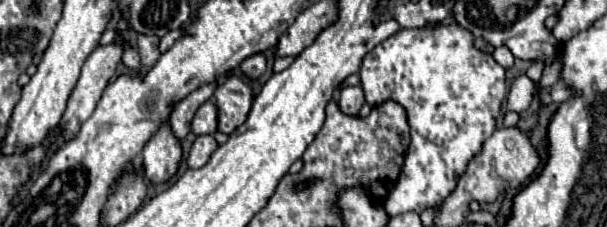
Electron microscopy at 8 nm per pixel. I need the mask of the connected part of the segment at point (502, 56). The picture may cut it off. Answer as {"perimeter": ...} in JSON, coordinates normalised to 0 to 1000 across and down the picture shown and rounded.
{"perimeter":[[[820,207],[820,216],[814,216],[811,251],[814,251],[814,269],[817,269],[820,286],[827,286],[830,304],[840,304],[840,295],[847,286],[847,242],[840,233],[837,207]]]}

